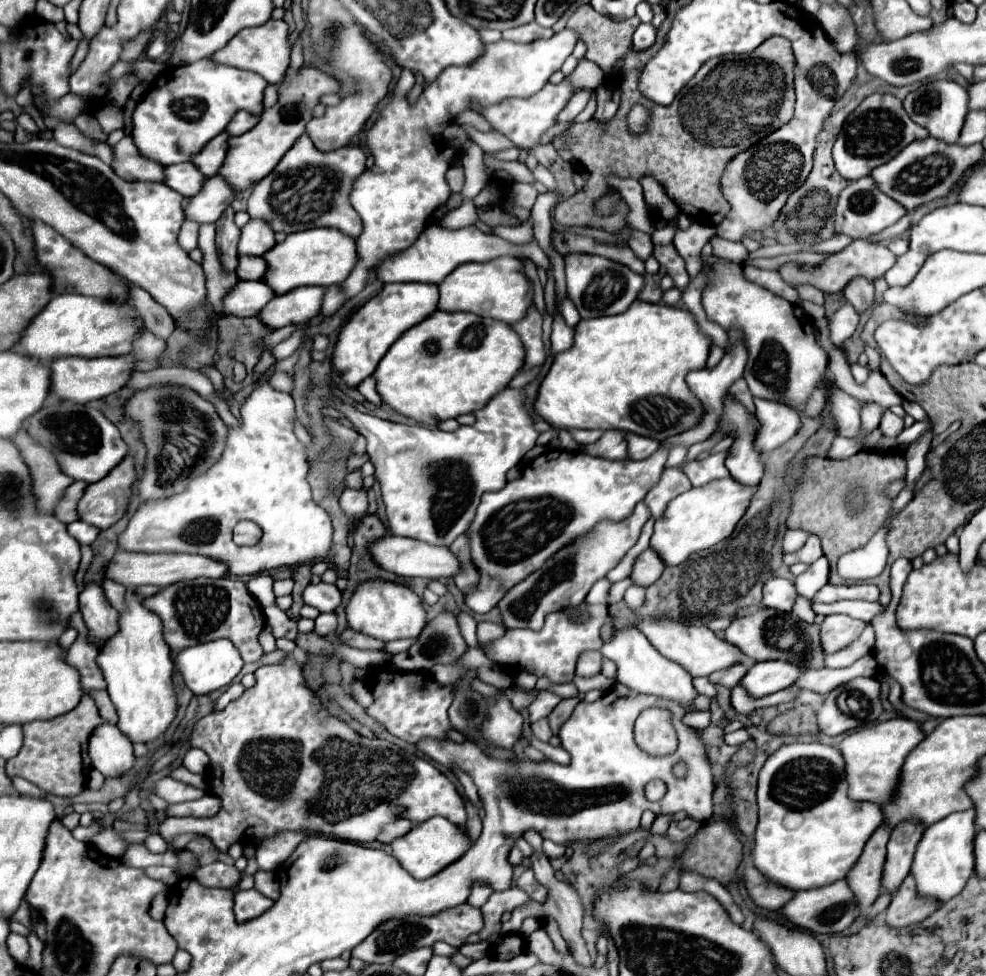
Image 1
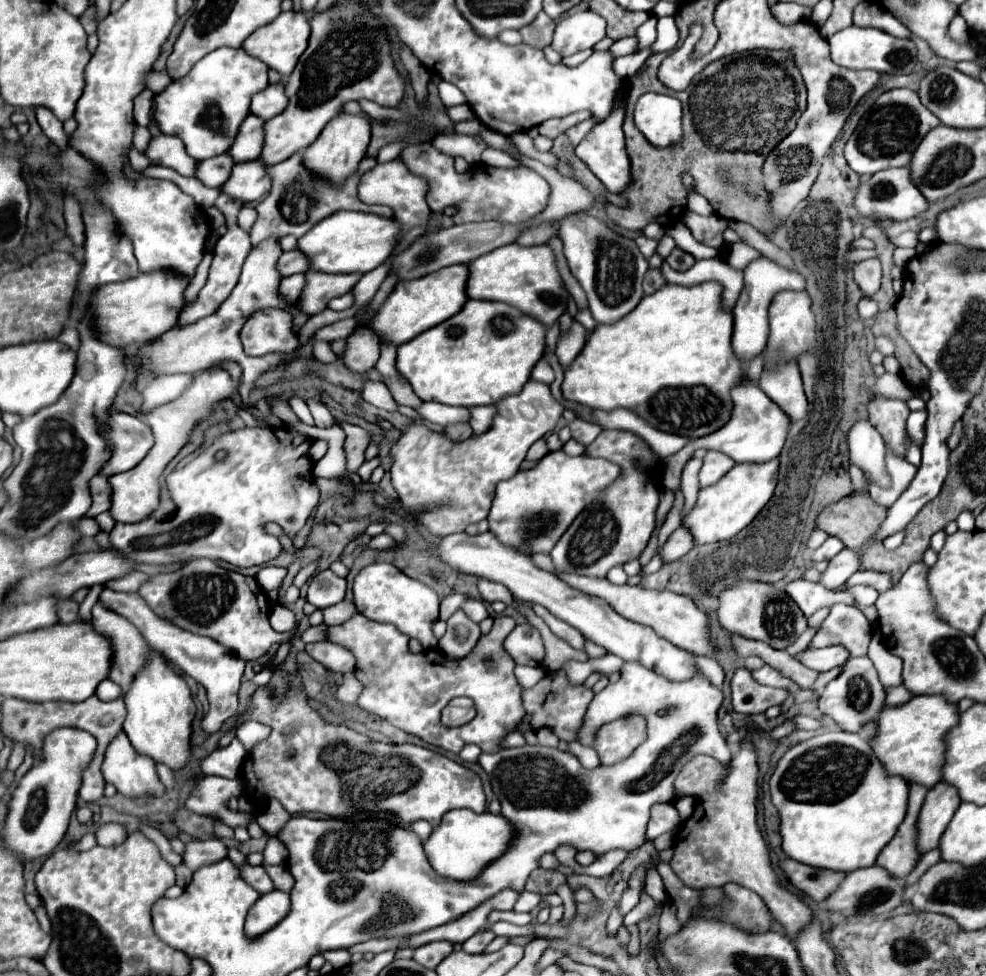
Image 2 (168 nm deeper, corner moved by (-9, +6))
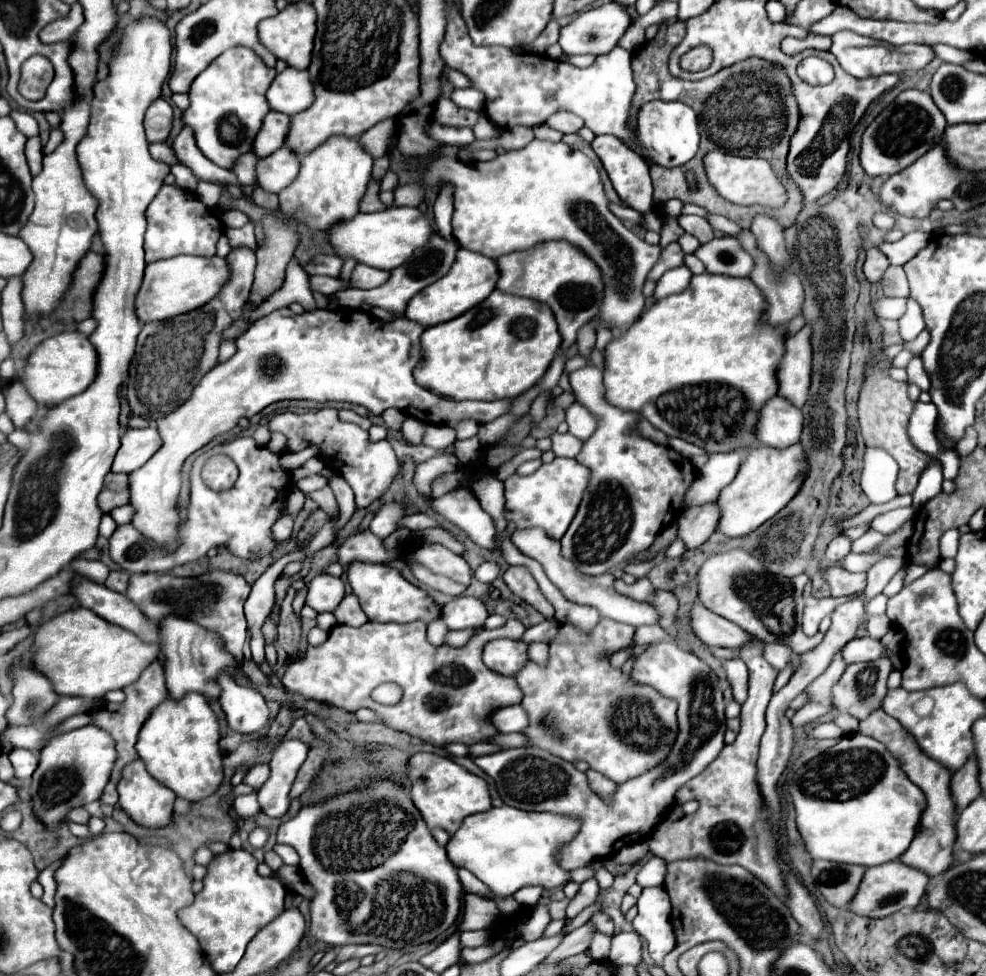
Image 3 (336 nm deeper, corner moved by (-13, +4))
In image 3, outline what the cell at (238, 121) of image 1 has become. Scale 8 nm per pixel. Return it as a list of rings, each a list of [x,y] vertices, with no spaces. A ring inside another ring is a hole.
[[[288,66],[280,72],[266,92],[272,110],[294,116],[314,102],[314,82],[308,70]]]

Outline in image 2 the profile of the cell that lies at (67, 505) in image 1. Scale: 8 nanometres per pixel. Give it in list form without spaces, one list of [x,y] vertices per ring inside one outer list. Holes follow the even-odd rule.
[[[94,476],[90,480],[90,492],[92,492],[92,506],[86,512],[88,518],[94,518],[100,512],[106,512],[110,508],[110,484],[106,476]]]

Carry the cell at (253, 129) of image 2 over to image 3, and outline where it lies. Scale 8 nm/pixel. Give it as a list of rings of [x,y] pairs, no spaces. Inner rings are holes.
[[[282,112],[266,114],[262,130],[254,144],[254,154],[260,154],[260,158],[264,158],[264,156],[270,156],[272,152],[276,152],[278,148],[282,148],[286,144],[288,128],[290,128],[290,116],[286,116]]]

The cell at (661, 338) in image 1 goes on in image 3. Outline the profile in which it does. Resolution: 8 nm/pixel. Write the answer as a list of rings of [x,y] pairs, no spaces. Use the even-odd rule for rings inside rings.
[[[708,272],[694,276],[692,286],[652,304],[638,322],[608,344],[604,370],[606,400],[616,408],[632,410],[644,416],[666,436],[682,438],[704,448],[708,454],[754,446],[754,430],[762,406],[772,396],[782,394],[786,400],[794,402],[794,406],[802,408],[808,398],[812,374],[812,328],[804,326],[786,340],[782,328],[770,326],[764,320],[766,308],[768,302],[762,290],[750,278],[732,278],[726,274]]]

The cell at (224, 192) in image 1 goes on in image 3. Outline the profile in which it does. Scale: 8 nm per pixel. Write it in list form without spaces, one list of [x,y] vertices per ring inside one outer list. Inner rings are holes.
[[[282,146],[268,158],[258,162],[258,182],[260,188],[278,194],[286,186],[290,186],[300,170],[300,160],[290,146]]]

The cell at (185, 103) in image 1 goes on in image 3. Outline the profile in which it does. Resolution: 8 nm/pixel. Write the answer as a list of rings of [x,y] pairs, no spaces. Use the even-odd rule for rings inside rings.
[[[238,46],[218,56],[190,88],[190,108],[184,112],[184,124],[194,128],[198,148],[214,164],[230,170],[238,156],[246,154],[254,146],[254,138],[260,132],[264,116],[270,112],[266,90],[276,78],[276,70],[268,68],[254,50]]]

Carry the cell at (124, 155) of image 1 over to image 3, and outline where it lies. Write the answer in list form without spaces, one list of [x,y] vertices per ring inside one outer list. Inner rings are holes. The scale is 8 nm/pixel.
[[[184,126],[182,132],[176,136],[174,140],[174,146],[176,150],[176,156],[180,158],[180,162],[184,166],[188,166],[200,180],[206,180],[206,182],[224,182],[224,184],[236,184],[241,188],[241,184],[238,178],[230,172],[230,170],[224,170],[220,166],[216,166],[214,162],[210,162],[202,150],[196,146],[196,138],[194,138],[194,132],[190,126]]]

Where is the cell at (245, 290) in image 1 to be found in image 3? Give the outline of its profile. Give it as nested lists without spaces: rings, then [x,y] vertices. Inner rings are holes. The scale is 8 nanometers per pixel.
[[[310,276],[310,286],[314,292],[322,292],[326,296],[352,288],[350,280],[340,280],[340,278],[332,278],[332,276]]]

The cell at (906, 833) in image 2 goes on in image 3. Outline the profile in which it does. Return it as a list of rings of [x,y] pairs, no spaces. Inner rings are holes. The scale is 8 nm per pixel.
[[[882,708],[874,710],[870,714],[870,718],[864,718],[860,722],[860,732],[884,742],[888,746],[888,750],[900,760],[900,766],[908,774],[908,778],[916,786],[922,788],[922,792],[926,794],[926,800],[928,800],[928,806],[920,820],[920,832],[912,840],[910,848],[900,856],[900,860],[908,862],[910,866],[914,866],[918,870],[924,870],[930,876],[944,874],[954,864],[954,842],[956,842],[956,804],[950,794],[952,772],[946,766],[942,766],[940,762],[926,756],[920,750],[914,736],[908,730],[904,730],[902,724],[896,718],[892,718],[890,714],[886,714]]]

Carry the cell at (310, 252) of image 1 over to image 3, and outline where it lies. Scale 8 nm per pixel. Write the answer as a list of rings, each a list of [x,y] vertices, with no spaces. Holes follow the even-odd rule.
[[[392,206],[372,214],[360,212],[350,222],[340,222],[338,226],[334,226],[334,230],[328,230],[328,236],[338,256],[350,256],[362,264],[378,266],[380,270],[394,270],[402,266],[418,248],[426,246],[430,242],[432,232],[432,220],[420,208]]]

